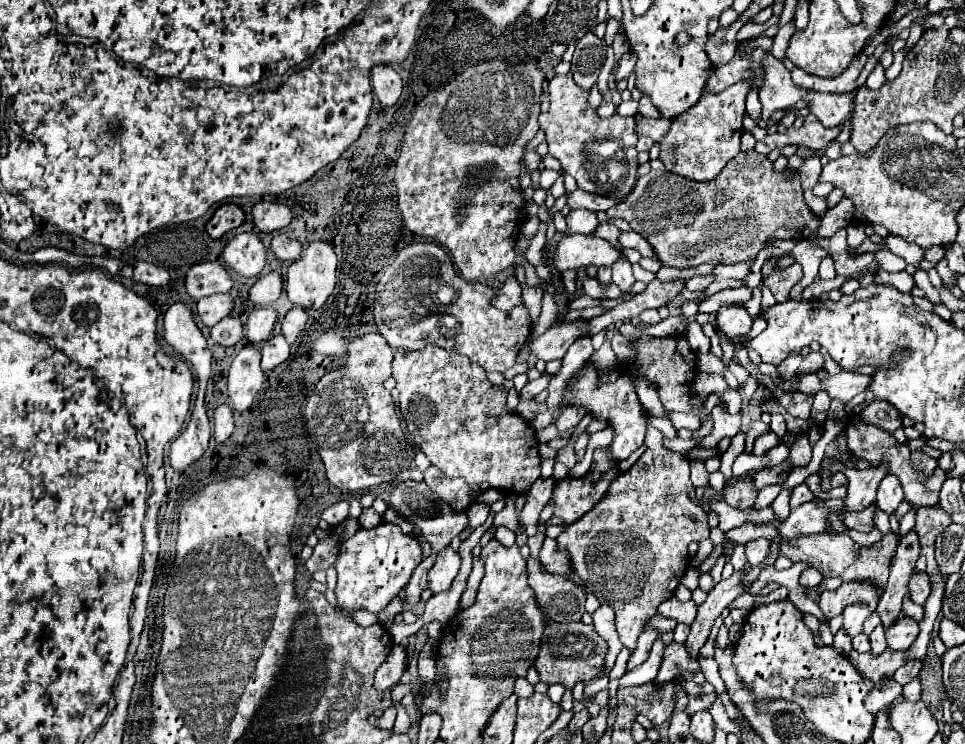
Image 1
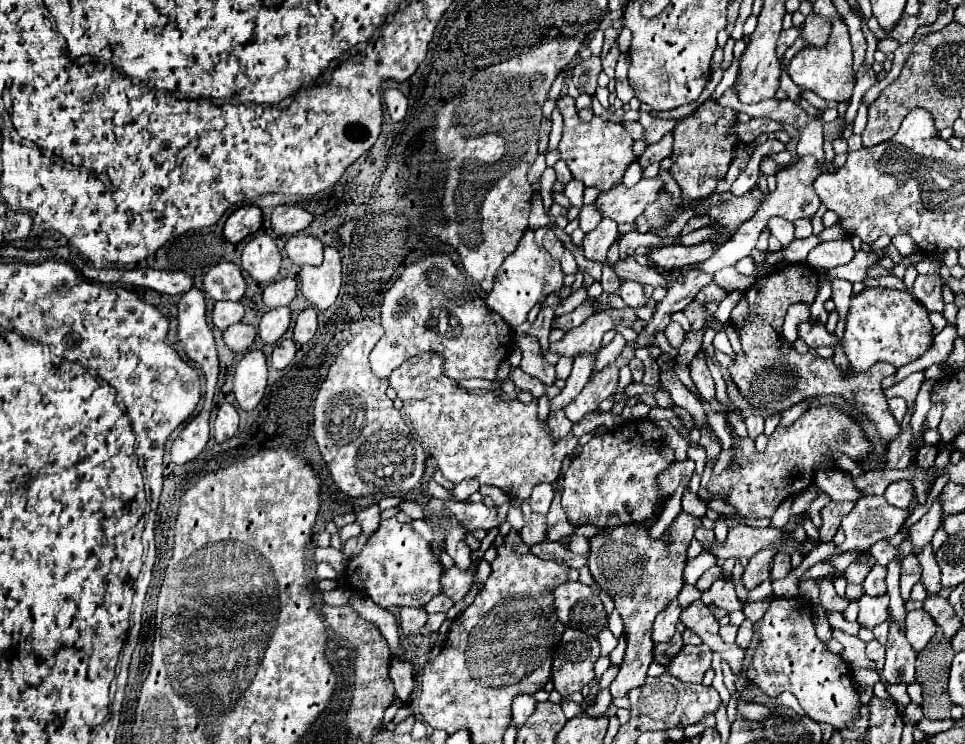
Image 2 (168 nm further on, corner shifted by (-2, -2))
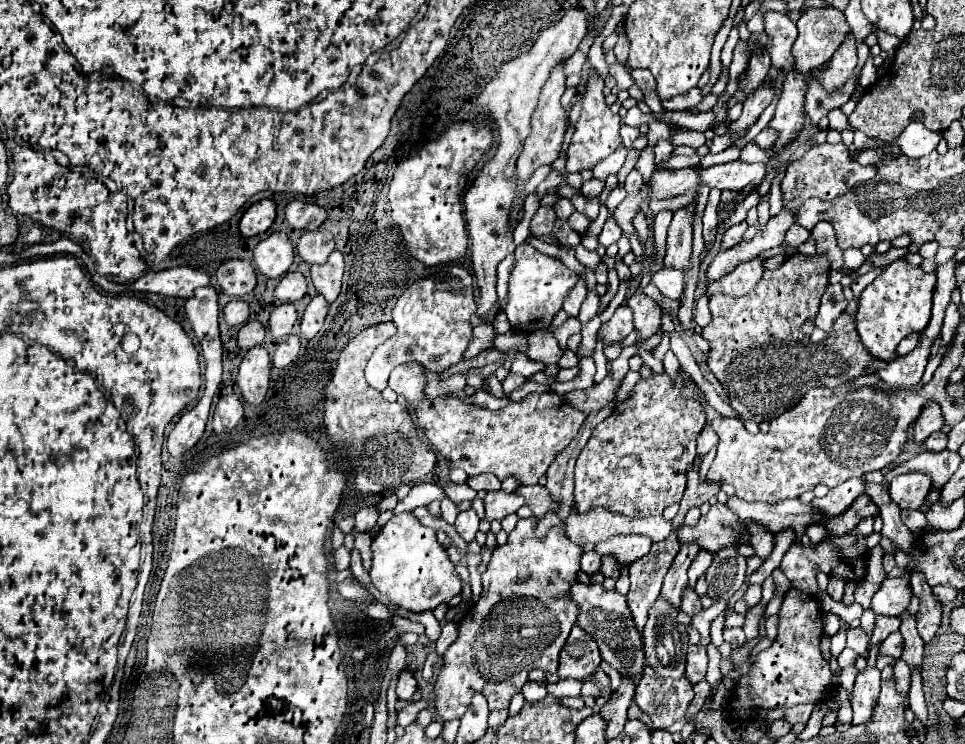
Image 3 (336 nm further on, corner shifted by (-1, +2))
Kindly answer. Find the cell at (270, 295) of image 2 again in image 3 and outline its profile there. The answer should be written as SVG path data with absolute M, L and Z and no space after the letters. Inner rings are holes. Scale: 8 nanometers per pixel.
M289 272L279 280L275 288L275 298L279 302L297 302L305 296L305 292L307 292L305 276L301 272Z

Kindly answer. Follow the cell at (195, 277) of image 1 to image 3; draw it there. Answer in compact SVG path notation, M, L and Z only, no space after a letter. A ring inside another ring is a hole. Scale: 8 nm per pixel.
M227 260L223 262L217 272L217 282L223 294L231 298L241 298L255 288L255 268L247 260Z

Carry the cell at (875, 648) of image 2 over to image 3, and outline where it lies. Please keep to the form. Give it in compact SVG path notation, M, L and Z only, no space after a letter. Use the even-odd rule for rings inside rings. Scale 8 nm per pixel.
M893 632L889 634L881 646L879 646L879 654L885 654L885 656L893 656L895 660L901 658L901 652L903 652L903 636L899 632Z

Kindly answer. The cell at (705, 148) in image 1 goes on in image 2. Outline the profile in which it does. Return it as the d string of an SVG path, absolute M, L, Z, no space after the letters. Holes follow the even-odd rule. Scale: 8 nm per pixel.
M706 100L692 116L680 120L674 128L674 154L672 154L672 170L670 174L682 188L682 204L704 200L714 194L720 178L726 176L728 166L732 162L732 152L736 148L738 138L728 136L730 128L736 126L736 112L732 108L724 108L714 100Z

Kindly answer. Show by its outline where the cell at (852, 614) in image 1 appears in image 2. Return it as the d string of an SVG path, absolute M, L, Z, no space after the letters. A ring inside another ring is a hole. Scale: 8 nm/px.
M864 594L858 604L860 604L860 614L858 614L858 622L866 628L876 628L878 624L882 624L888 618L888 594L882 596L868 596Z

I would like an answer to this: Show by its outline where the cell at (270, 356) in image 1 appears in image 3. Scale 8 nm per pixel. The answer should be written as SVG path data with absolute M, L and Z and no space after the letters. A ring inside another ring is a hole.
M291 334L281 344L277 344L275 354L273 354L273 366L285 368L287 364L291 364L297 358L297 354L299 354L299 336Z

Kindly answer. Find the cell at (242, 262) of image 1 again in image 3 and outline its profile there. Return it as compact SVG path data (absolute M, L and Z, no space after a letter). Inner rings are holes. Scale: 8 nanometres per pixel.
M271 232L253 248L253 266L265 278L281 278L293 262L293 246L285 232Z

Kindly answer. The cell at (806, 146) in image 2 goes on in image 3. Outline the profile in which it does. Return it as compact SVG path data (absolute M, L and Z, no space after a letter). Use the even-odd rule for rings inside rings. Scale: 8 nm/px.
M859 62L853 76L849 78L849 82L843 88L835 90L835 92L823 90L815 80L809 84L809 92L805 96L805 114L807 114L807 118L811 120L813 126L817 126L817 122L823 116L827 116L829 110L833 110L837 106L843 106L851 98L853 88L855 88L855 78L861 74L861 66L863 66L863 62Z

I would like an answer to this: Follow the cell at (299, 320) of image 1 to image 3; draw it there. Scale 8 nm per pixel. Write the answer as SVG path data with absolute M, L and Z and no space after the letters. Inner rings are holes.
M315 296L309 304L307 304L307 308L305 308L305 312L303 312L303 318L301 318L301 334L303 334L303 338L307 338L307 340L311 340L319 330L321 330L321 326L323 326L323 320L325 320L325 316L327 316L327 302L325 302L325 298L323 296Z

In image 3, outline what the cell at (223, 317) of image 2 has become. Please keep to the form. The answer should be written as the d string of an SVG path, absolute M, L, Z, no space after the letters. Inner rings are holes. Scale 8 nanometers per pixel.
M231 300L223 308L223 318L229 326L241 326L249 318L249 306L243 300Z

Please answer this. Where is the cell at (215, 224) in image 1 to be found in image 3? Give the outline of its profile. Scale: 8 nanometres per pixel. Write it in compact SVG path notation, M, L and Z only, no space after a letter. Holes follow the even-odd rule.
M261 200L257 204L251 204L241 220L239 220L239 232L241 236L255 236L265 232L275 220L275 202L273 200Z

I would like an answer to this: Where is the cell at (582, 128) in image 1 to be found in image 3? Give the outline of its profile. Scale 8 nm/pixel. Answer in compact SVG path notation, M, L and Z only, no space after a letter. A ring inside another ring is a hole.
M599 74L589 76L587 92L583 98L583 110L581 110L581 116L577 120L577 126L575 126L575 132L573 132L569 150L567 150L567 172L591 170L597 162L601 162L603 158L613 154L623 144L623 140L619 136L621 118L619 118L619 114L613 114L609 110L609 106L605 104L604 87L604 80Z

